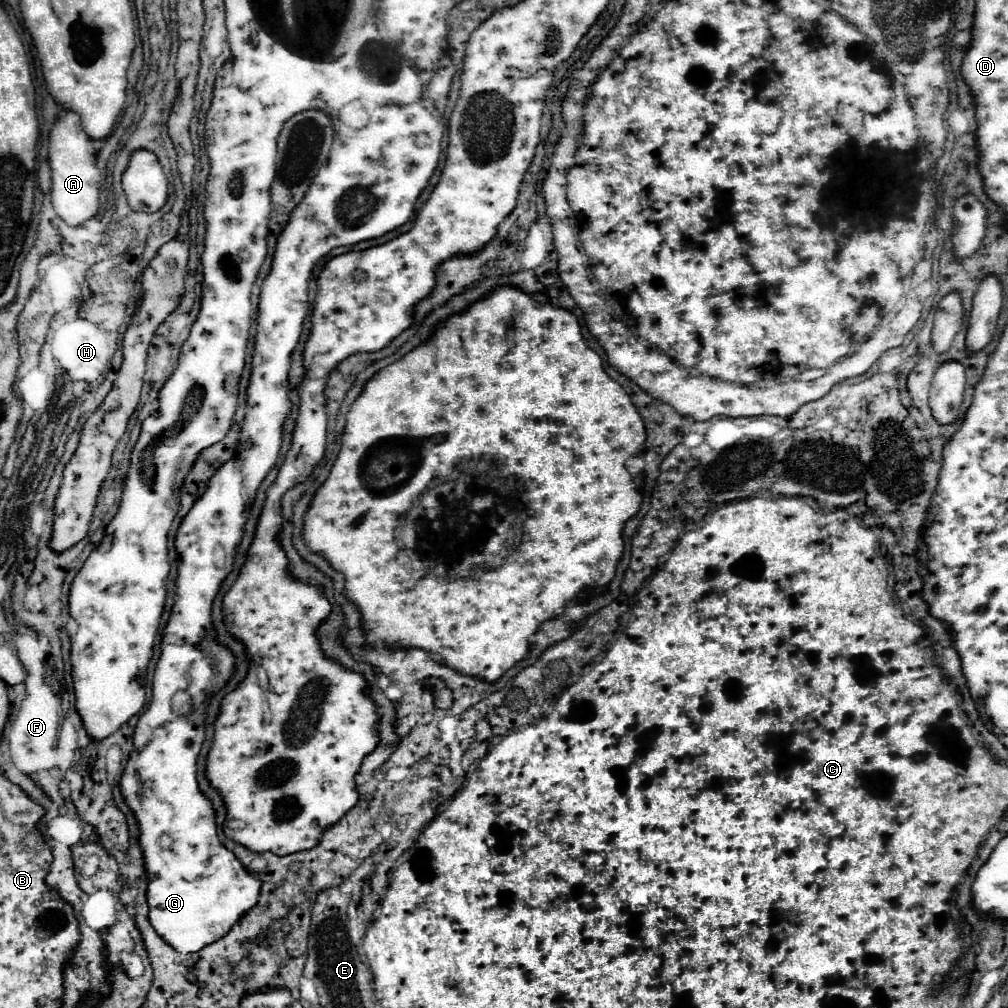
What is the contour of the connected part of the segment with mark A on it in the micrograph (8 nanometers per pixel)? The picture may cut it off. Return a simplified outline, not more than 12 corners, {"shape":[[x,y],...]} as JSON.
{"shape":[[66,113],[50,131],[52,207],[80,227],[100,211],[100,145]]}

